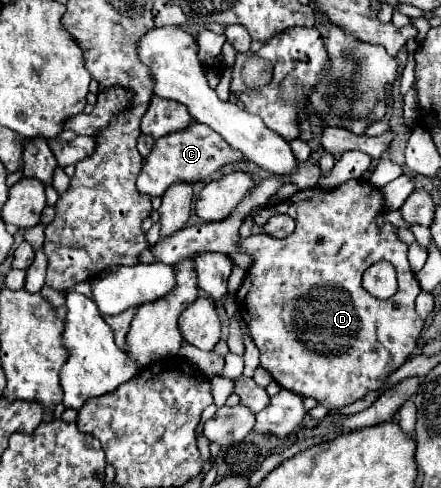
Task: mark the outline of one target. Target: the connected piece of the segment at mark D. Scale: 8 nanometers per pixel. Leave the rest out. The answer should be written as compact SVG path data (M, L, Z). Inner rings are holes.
M351 179L331 191L311 187L297 191L281 203L267 205L253 215L257 225L265 225L275 213L291 215L297 227L289 237L273 239L257 233L239 243L239 251L249 255L253 263L237 291L237 307L251 339L261 351L261 367L267 369L283 389L301 397L313 397L329 411L347 407L381 387L385 377L413 355L423 329L423 319L415 313L415 299L421 287L407 263L407 245L399 241L393 225L377 227L375 223L383 207L381 191L369 181ZM385 259L397 269L399 289L391 299L381 301L361 287L361 275L369 265Z

